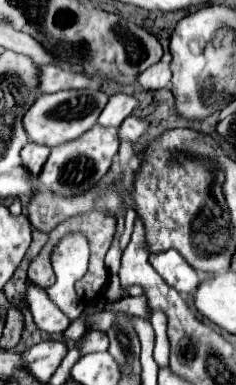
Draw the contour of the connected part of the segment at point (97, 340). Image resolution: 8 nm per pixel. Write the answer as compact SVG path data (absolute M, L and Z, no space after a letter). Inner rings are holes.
M90 331L81 336L81 340L77 342L77 348L79 348L79 354L87 354L87 352L101 352L101 350L107 350L109 346L109 340L105 333L100 331Z

